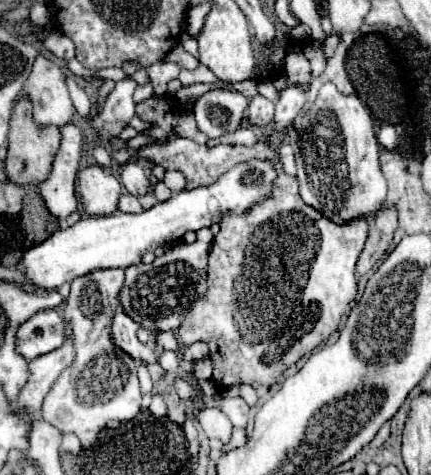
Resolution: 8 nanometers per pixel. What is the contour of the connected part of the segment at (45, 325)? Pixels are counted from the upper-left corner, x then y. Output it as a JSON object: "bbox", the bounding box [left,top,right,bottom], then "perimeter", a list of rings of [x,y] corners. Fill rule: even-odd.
{"bbox":[17,310,65,360],"perimeter":[[[55,310],[37,312],[25,324],[19,326],[17,332],[17,350],[33,360],[47,352],[57,350],[65,342],[65,322]]]}

